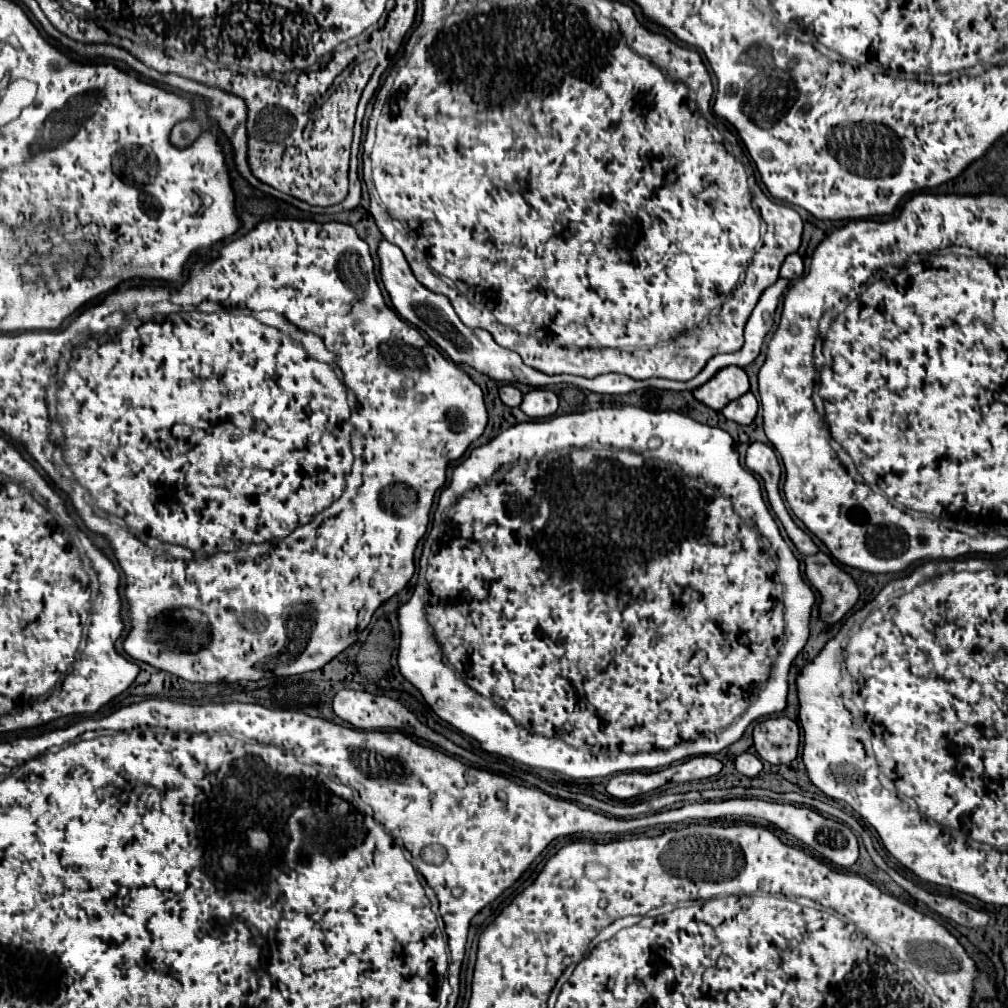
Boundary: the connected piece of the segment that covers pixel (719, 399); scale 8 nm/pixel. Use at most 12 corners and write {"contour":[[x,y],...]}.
{"contour":[[727,367],[693,397],[715,411],[749,391],[747,373]]}

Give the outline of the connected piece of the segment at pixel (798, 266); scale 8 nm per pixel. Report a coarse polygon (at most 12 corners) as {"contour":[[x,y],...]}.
{"contour":[[799,253],[785,257],[781,277],[793,281],[803,275]]}

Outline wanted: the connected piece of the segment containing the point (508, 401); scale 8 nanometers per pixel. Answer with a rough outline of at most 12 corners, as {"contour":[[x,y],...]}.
{"contour":[[503,385],[499,397],[507,407],[519,407],[521,391],[513,385]]}

